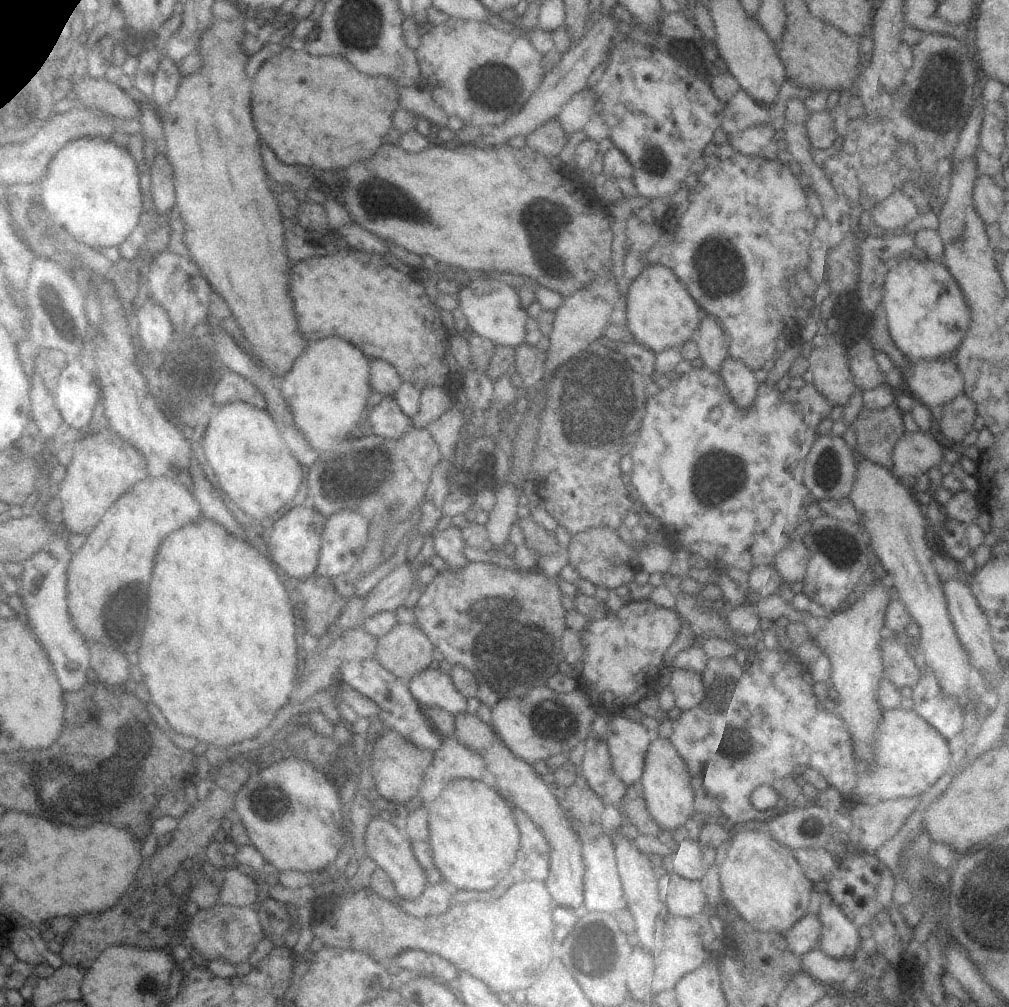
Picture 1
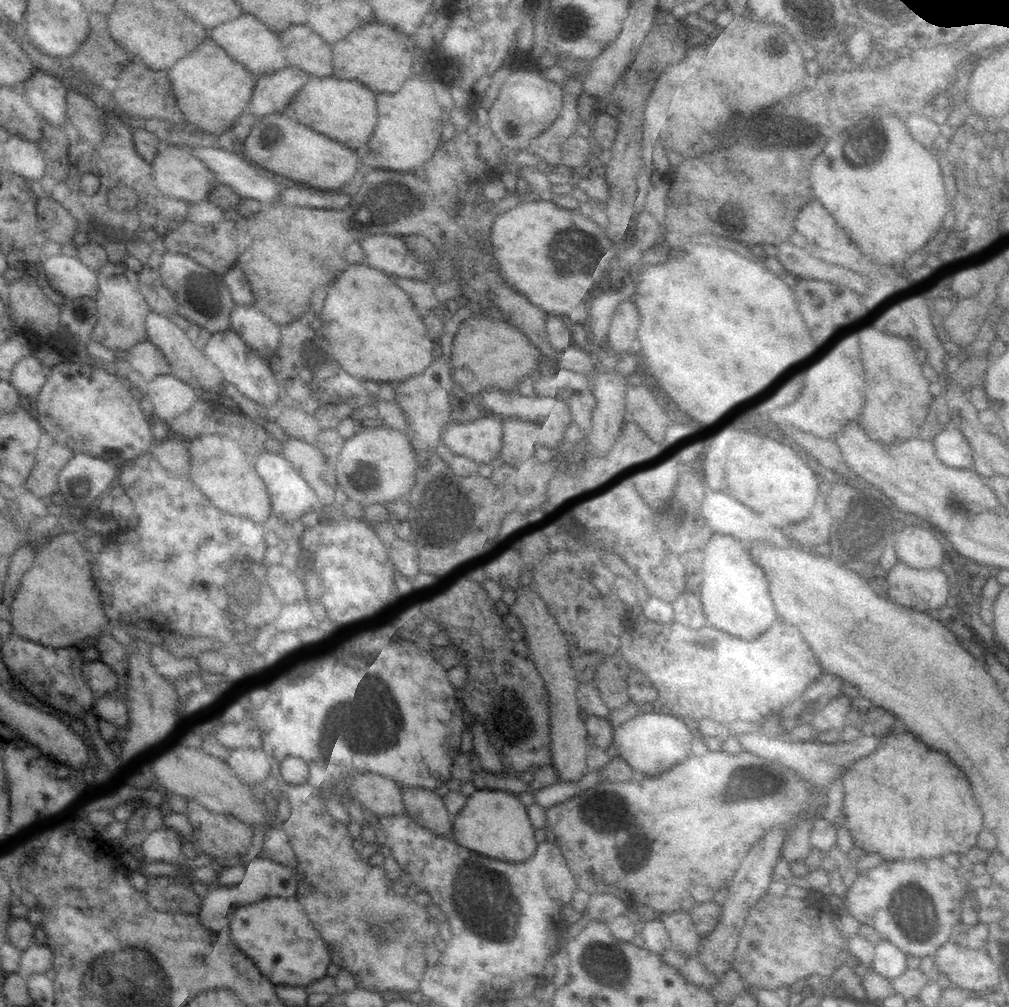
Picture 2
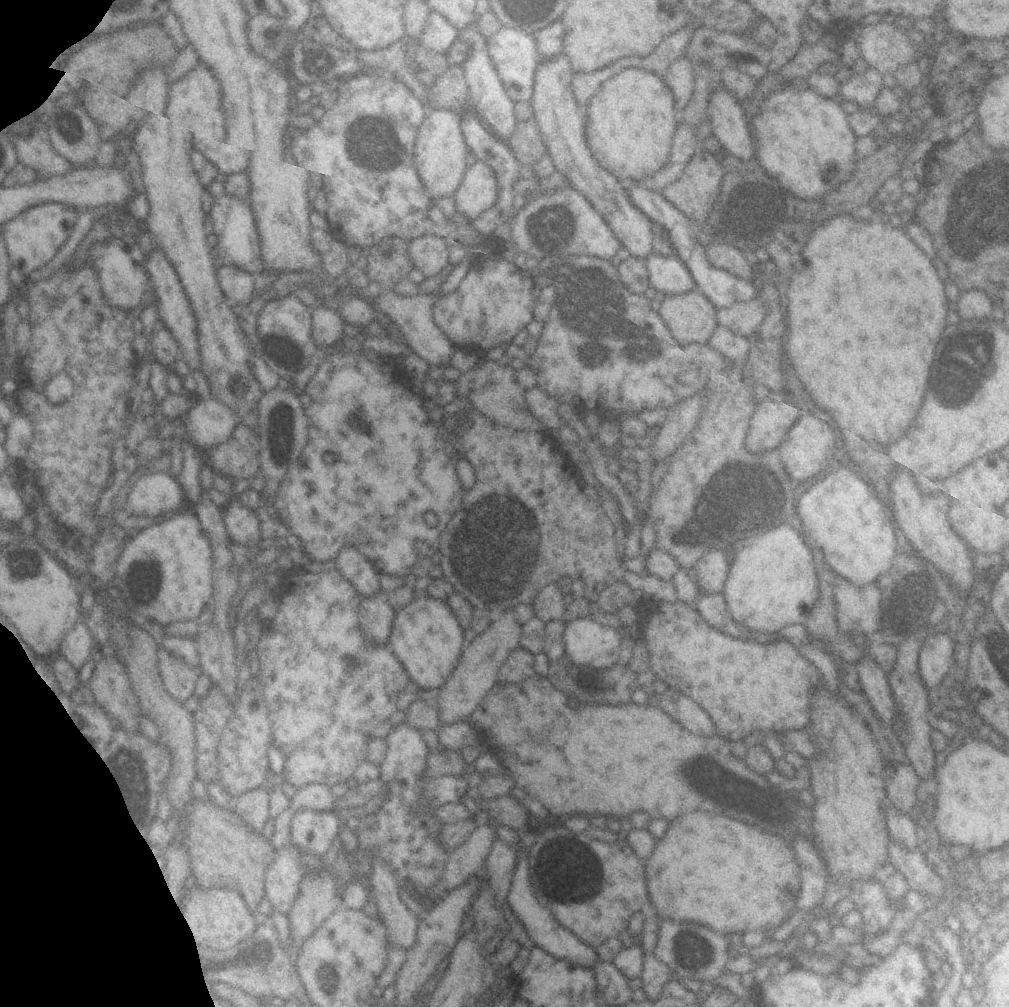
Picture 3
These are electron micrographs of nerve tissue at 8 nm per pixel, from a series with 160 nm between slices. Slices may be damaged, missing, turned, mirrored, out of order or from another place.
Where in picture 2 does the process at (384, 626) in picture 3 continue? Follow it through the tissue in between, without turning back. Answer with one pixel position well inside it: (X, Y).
(422, 805)

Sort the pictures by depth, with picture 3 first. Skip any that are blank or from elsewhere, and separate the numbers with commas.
3, 1, 2

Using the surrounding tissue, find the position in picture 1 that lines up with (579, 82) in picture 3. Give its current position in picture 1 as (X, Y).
(534, 866)

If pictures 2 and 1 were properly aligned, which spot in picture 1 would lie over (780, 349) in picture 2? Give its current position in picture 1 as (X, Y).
(168, 596)

